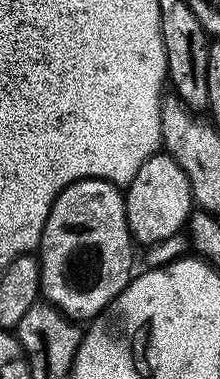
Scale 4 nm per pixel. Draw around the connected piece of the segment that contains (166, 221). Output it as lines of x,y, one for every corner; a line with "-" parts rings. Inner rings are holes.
166,153
149,156
145,165
137,169
133,181
126,184
125,198
127,224
131,230
132,240
139,245
163,242
166,238
182,232
193,210
189,177
185,177
185,169
177,165
174,157

